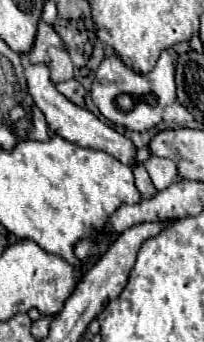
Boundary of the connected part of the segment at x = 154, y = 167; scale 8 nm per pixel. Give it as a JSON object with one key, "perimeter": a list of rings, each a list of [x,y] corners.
{"perimeter":[[[149,157],[143,167],[147,169],[153,185],[157,191],[161,189],[167,189],[171,183],[179,181],[179,175],[177,175],[177,167],[173,161],[169,159],[163,159],[163,157]]]}

